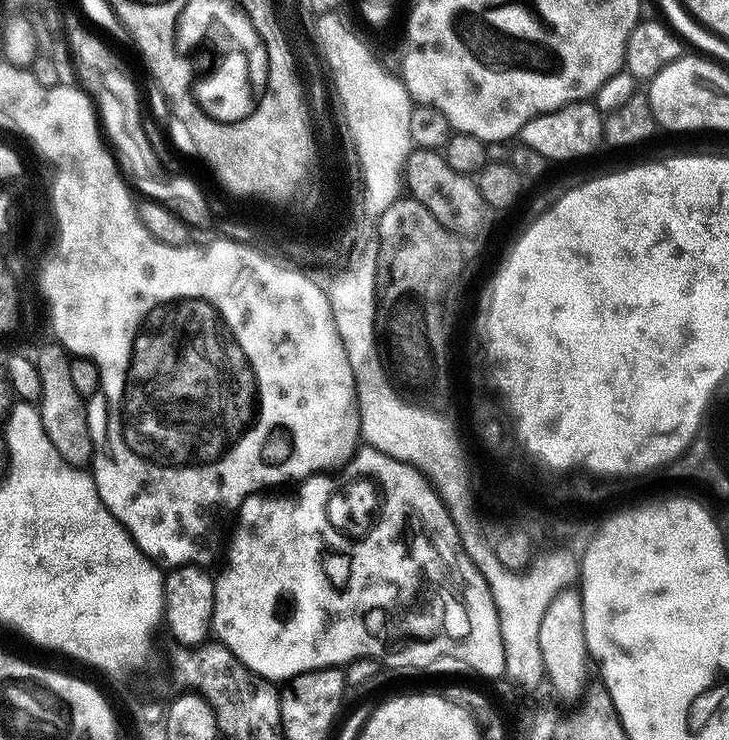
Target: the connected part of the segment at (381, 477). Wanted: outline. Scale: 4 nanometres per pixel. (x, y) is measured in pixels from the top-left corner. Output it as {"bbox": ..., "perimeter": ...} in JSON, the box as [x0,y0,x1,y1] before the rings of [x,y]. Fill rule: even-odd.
{"bbox":[212,446,506,682],"perimeter":[[[360,446],[343,468],[331,474],[309,476],[298,498],[260,500],[260,497],[256,497],[248,500],[244,513],[236,514],[234,520],[236,529],[228,544],[228,565],[221,570],[220,576],[215,577],[212,632],[219,643],[236,655],[238,662],[242,662],[262,679],[287,682],[310,670],[347,666],[362,658],[377,660],[385,669],[428,668],[435,660],[455,660],[457,665],[462,665],[465,661],[476,665],[486,678],[493,678],[504,672],[506,660],[501,659],[504,654],[502,630],[498,626],[498,610],[494,606],[490,586],[486,586],[486,578],[482,578],[478,566],[470,562],[470,554],[466,554],[462,546],[444,499],[414,466],[398,462],[373,448]]]}

